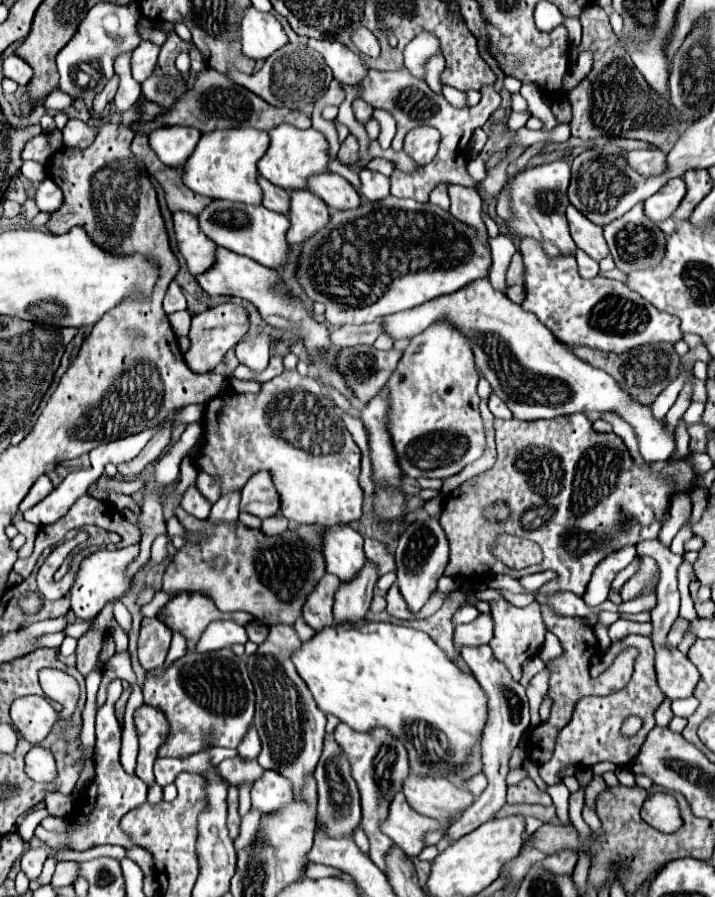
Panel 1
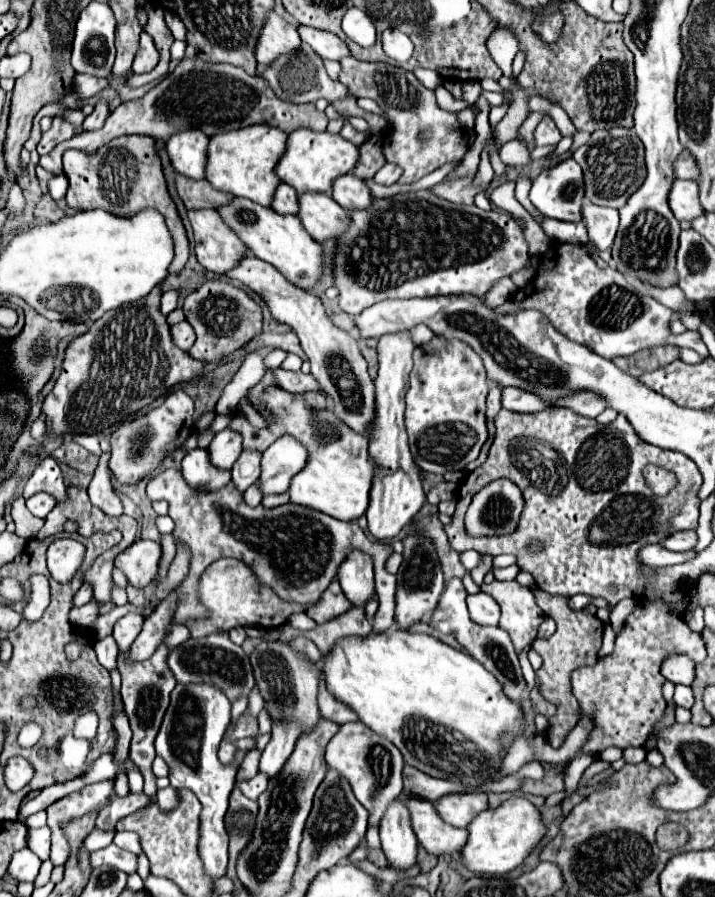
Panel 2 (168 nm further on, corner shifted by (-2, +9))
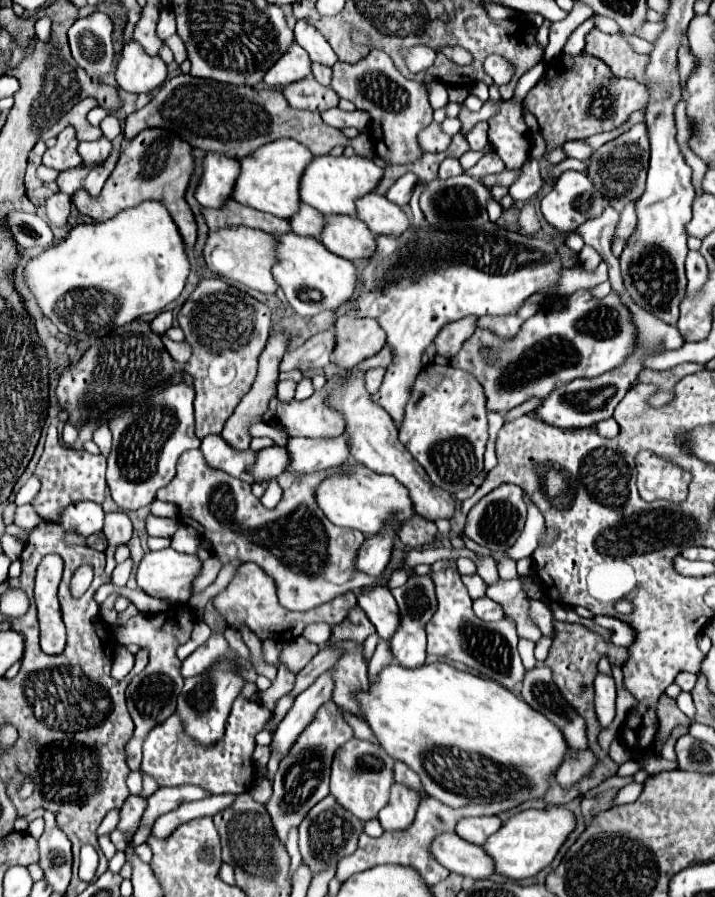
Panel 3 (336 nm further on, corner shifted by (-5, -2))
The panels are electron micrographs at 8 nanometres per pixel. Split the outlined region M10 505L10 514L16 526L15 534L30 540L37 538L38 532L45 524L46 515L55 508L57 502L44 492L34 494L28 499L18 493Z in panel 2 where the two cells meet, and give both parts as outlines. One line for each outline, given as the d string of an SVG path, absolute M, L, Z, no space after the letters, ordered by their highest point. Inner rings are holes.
M39 492L34 494L28 499L25 499L26 506L28 511L40 519L46 519L46 515L55 508L57 502L54 501L54 498L50 494L44 492Z
M20 493L10 503L10 514L15 522L17 536L30 540L37 538L38 532L45 524L45 519L40 519L31 514L25 503L25 498Z

